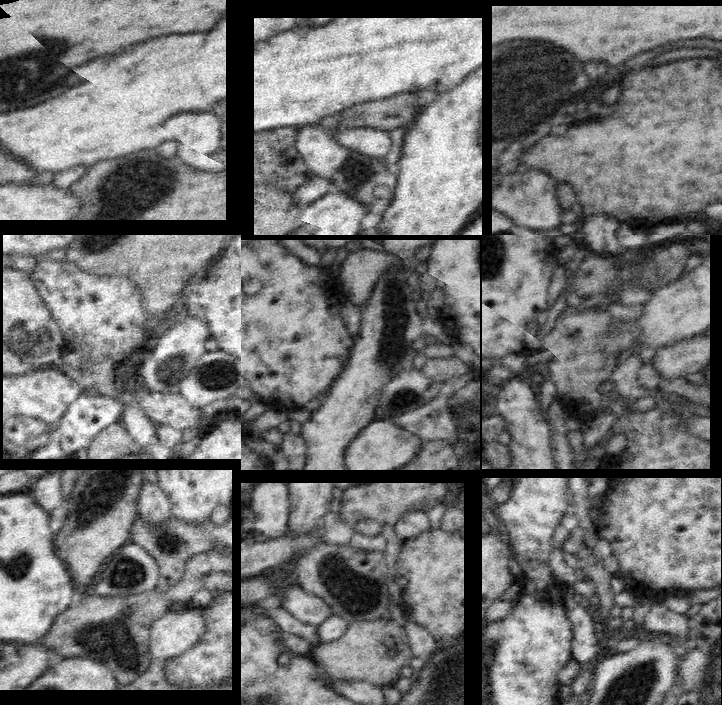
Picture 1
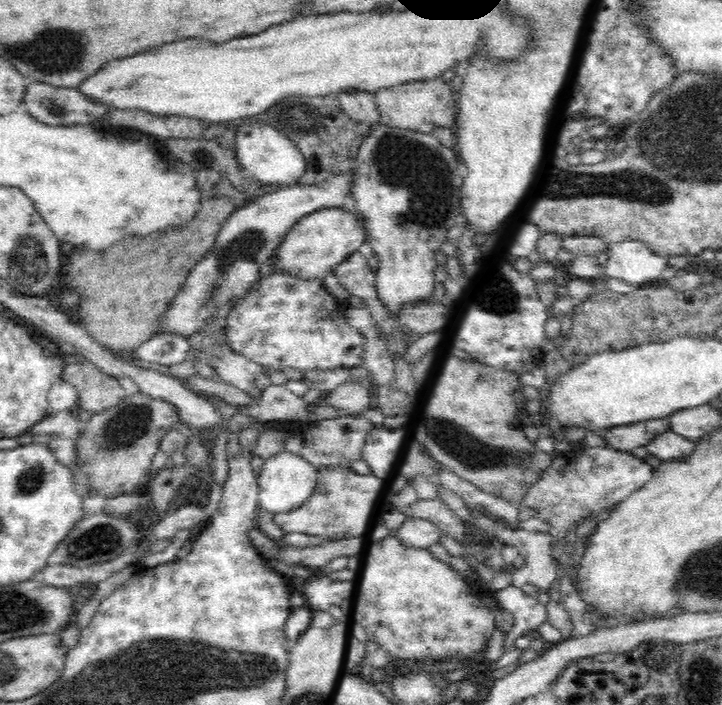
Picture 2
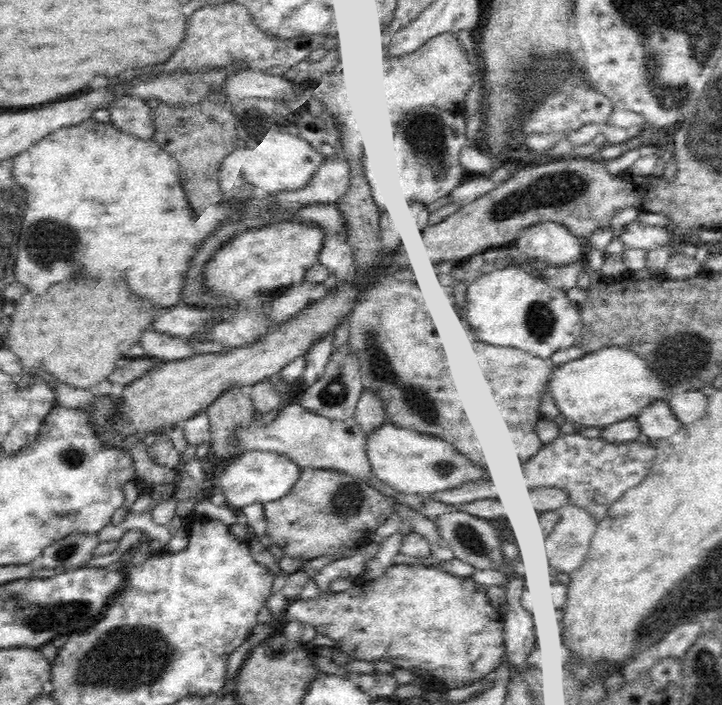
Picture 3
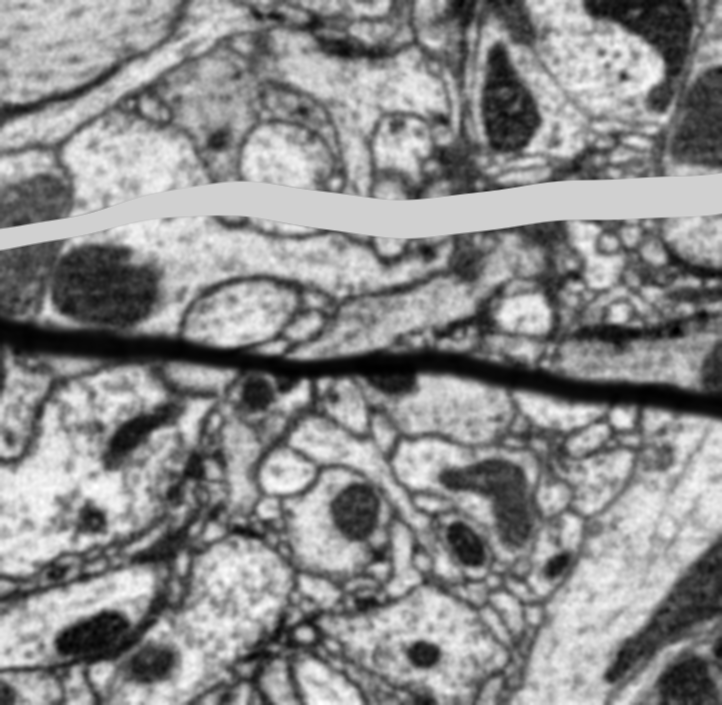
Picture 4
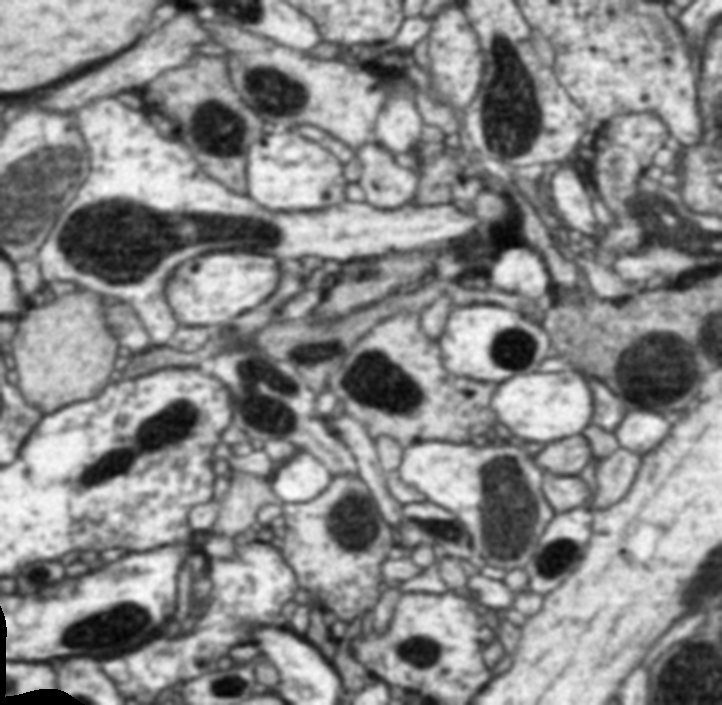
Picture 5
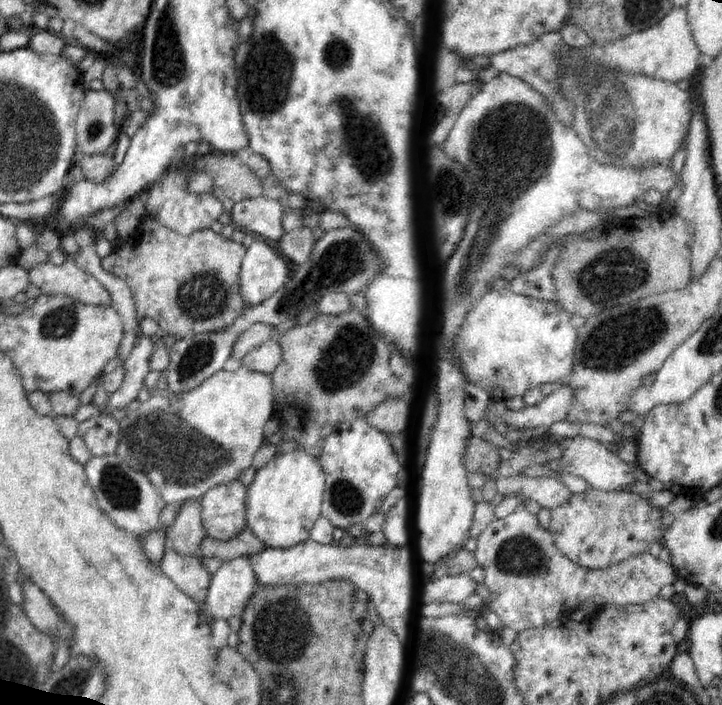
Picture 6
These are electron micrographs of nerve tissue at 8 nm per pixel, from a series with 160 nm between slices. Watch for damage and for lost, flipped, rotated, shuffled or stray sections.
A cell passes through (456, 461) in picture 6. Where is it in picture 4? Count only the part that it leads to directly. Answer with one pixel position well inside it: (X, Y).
(142, 247)

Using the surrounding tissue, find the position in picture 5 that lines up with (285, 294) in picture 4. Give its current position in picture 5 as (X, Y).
(287, 259)

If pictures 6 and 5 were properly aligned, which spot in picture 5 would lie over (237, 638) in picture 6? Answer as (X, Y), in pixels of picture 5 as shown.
(674, 412)

